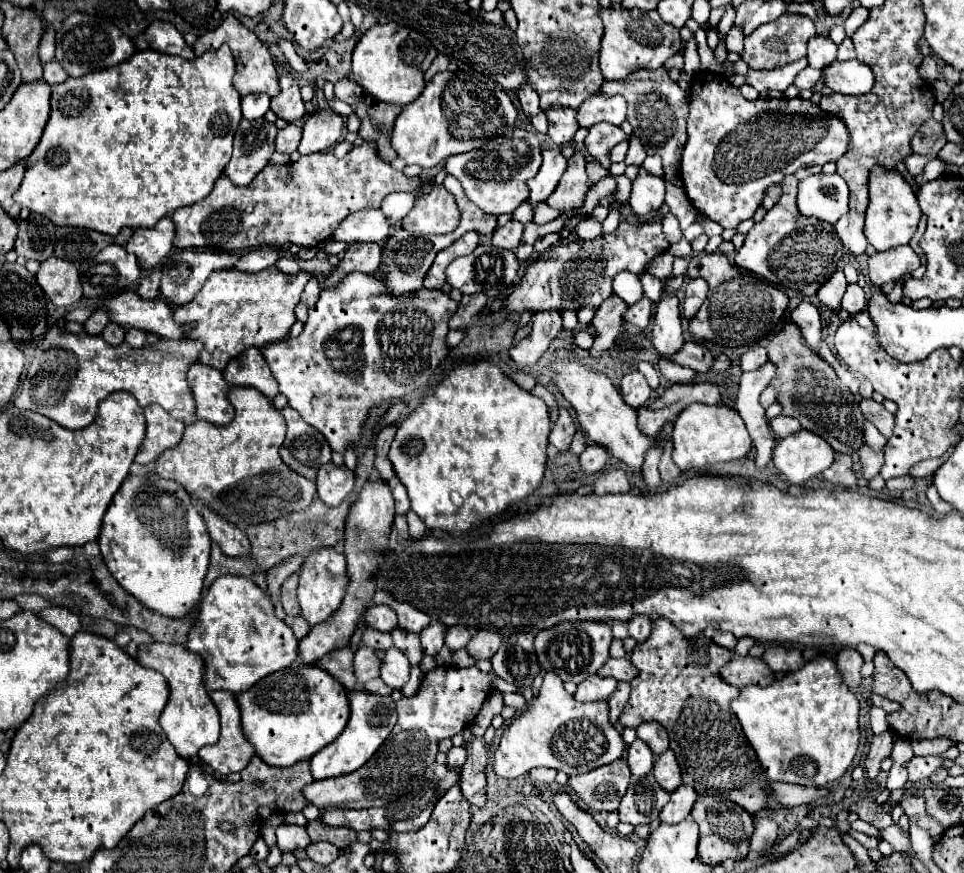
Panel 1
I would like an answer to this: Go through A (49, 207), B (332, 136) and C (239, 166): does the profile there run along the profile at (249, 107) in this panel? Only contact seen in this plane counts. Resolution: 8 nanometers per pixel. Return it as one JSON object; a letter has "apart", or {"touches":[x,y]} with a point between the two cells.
{"A":{"touches":[240,107]},"B":"apart","C":{"touches":[251,120]}}

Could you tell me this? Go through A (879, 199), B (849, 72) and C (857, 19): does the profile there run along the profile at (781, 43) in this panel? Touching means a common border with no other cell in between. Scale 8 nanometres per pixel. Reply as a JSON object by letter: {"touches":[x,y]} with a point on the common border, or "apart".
{"A":"apart","B":"apart","C":"apart"}

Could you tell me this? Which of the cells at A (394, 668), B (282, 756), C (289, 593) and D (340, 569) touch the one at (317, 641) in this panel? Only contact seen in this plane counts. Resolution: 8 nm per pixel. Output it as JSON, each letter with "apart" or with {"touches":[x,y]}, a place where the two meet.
{"A":"apart","B":{"touches":[307,664]},"C":"apart","D":{"touches":[343,596]}}

